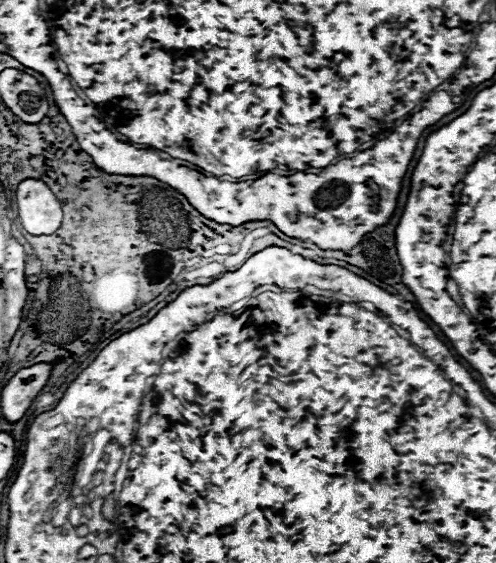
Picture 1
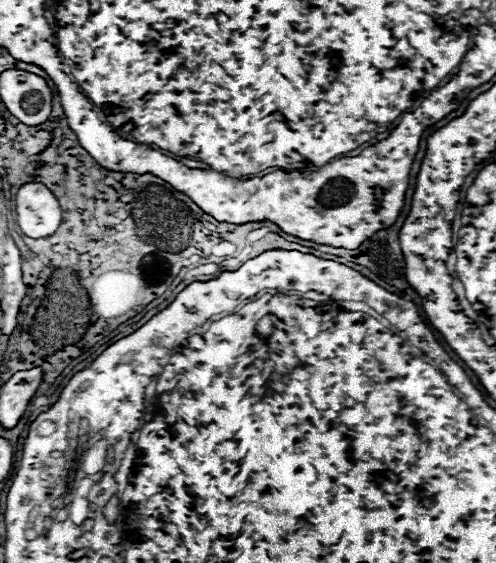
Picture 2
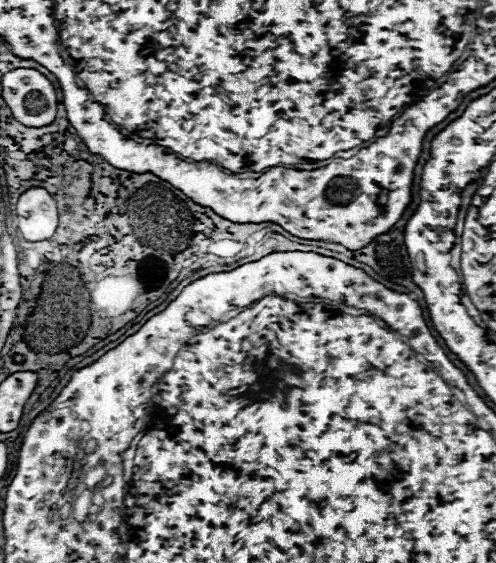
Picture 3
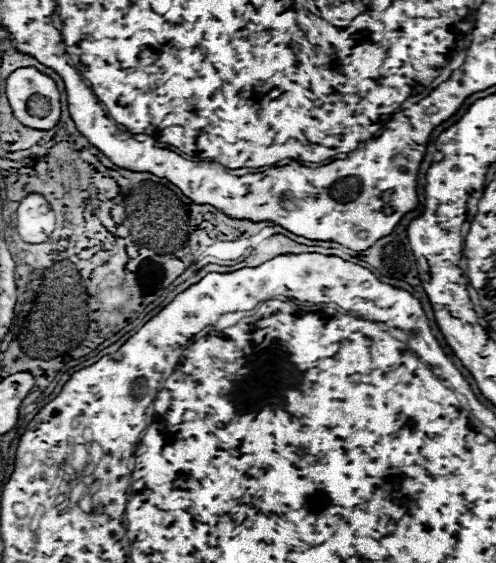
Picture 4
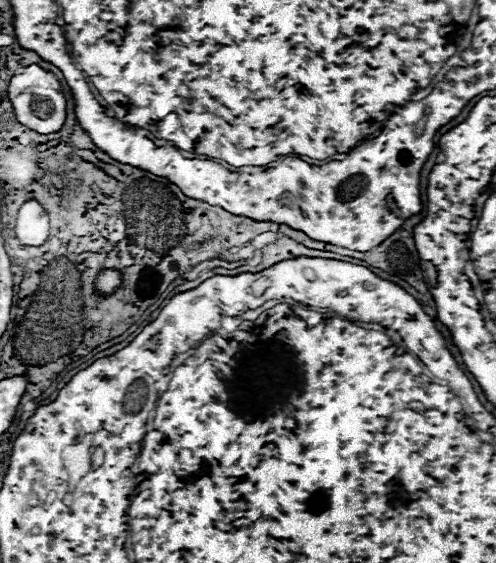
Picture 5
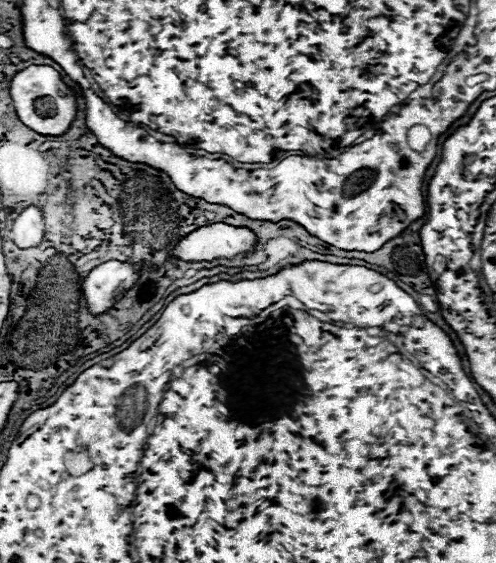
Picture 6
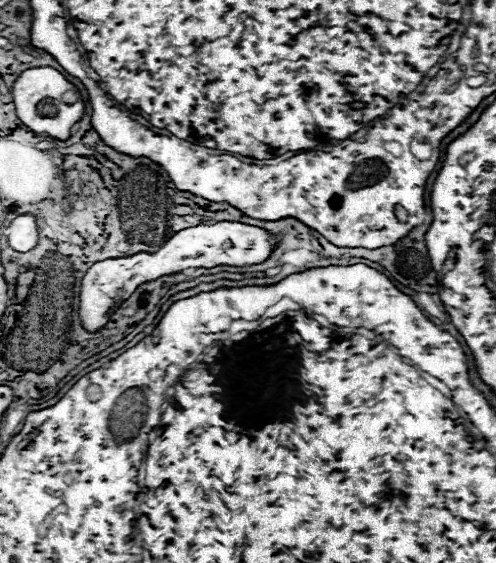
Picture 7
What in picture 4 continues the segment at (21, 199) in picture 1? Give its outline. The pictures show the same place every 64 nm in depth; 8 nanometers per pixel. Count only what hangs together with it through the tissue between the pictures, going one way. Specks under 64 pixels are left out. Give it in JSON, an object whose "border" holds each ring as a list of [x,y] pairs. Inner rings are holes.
{"border":[[[38,194],[26,196],[18,206],[16,230],[28,244],[46,242],[54,232],[54,212],[50,210],[50,204]]]}

